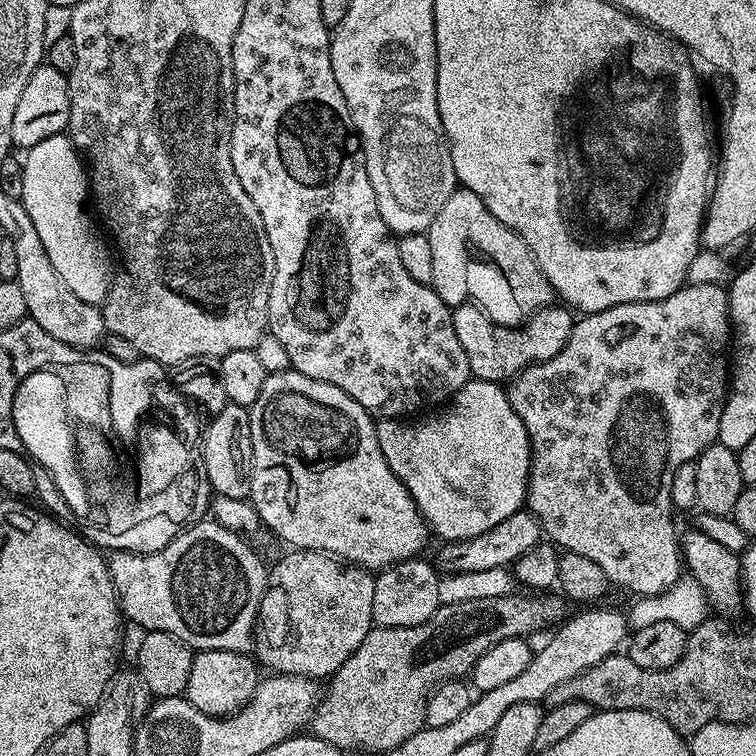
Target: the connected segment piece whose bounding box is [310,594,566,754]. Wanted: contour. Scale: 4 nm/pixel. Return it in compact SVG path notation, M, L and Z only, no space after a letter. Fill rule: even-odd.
M509 594L498 597L474 598L472 601L454 602L453 604L441 603L434 615L426 622L418 626L410 627L373 627L368 632L366 638L359 644L357 650L342 664L342 666L334 672L329 679L329 686L326 694L319 699L316 707L313 709L313 714L310 718L311 735L316 736L320 740L326 741L327 744L332 744L336 748L351 750L351 748L366 748L380 754L387 754L391 748L397 748L402 742L406 742L406 738L410 738L414 733L419 732L425 727L425 702L427 695L436 687L437 684L444 683L447 680L459 679L465 677L473 668L474 662L478 662L478 658L482 658L482 654L486 654L486 650L490 650L490 646L498 646L498 642L509 640L515 636L521 638L527 637L527 632L532 632L535 628L544 628L547 624L555 625L557 622L563 621L566 616L564 612L564 604L559 600L561 597L556 594L524 594L528 596L516 596L517 594Z

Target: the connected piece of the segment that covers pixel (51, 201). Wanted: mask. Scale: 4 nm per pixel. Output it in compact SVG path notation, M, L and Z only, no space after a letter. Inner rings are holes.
M61 134L46 138L38 142L38 146L27 149L22 163L24 173L20 201L26 206L26 214L30 214L30 222L34 222L34 230L38 230L38 238L42 238L42 246L46 249L46 255L50 257L50 263L54 265L54 270L58 270L58 278L62 278L62 282L66 282L66 286L70 286L70 290L74 290L74 294L82 298L82 302L103 305L104 299L108 296L108 287L112 284L114 256L110 251L109 241L96 233L97 221L90 211L90 185L85 161L67 135Z

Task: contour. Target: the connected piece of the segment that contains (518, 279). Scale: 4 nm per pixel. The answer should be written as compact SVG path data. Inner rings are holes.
M460 186L446 198L442 210L434 218L427 233L430 242L432 261L434 261L434 278L431 288L442 297L447 297L448 280L456 278L456 268L464 268L464 240L476 240L484 252L492 252L496 260L500 260L500 268L508 272L508 280L512 280L512 288L516 288L516 300L520 304L528 304L528 308L546 308L553 303L554 293L546 274L538 266L534 254L522 242L522 238L514 230L510 230L490 210L486 210L486 202L478 198L469 188Z

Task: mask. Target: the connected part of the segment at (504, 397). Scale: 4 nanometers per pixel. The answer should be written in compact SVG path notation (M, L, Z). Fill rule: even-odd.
M473 378L466 382L466 386L462 386L462 390L455 392L447 403L429 412L432 412L429 416L417 415L415 418L380 418L376 420L378 446L382 450L392 473L402 482L402 486L406 486L406 490L410 490L416 509L424 515L424 521L428 523L429 529L435 535L437 532L441 536L439 539L444 542L469 540L478 534L486 534L486 530L498 526L498 522L506 522L506 518L510 518L510 514L521 511L528 498L528 475L532 465L532 447L522 418L518 418L514 406L510 406L507 391L497 381Z

